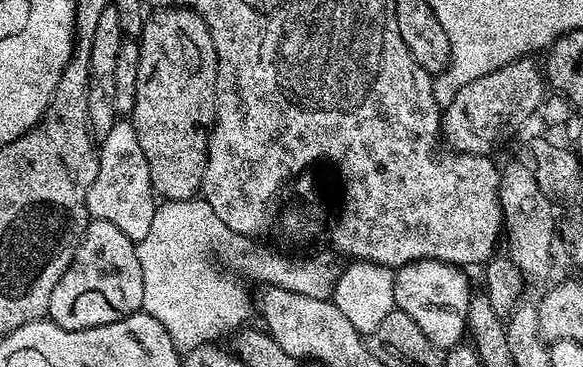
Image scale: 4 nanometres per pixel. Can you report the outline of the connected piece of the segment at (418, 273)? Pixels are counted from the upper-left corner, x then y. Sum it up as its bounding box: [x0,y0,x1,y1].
[394,261,472,351]

